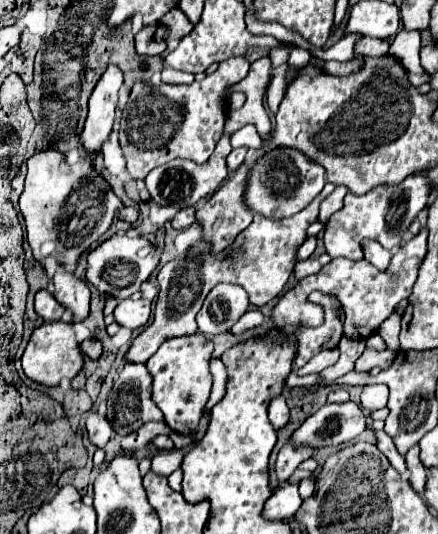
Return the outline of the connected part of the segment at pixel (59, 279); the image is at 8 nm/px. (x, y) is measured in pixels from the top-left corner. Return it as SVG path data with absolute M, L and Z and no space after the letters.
M63 267L57 269L55 277L55 293L53 297L69 311L73 311L73 323L81 323L89 317L89 287L77 279L75 275L67 273Z

